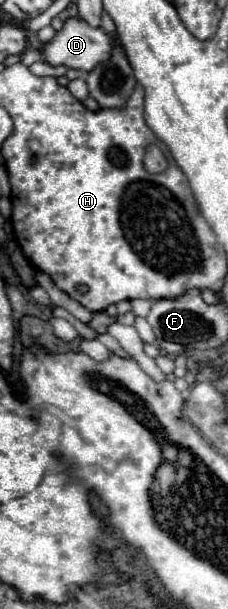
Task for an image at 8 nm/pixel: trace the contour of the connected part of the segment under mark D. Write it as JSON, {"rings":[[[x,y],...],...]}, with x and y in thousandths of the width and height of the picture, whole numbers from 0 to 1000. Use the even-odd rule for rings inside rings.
{"rings":[[[298,30],[237,62],[175,76],[193,102],[219,108],[281,105],[333,115],[412,115],[421,105],[482,95],[491,66],[439,46],[395,46],[351,30]]]}

